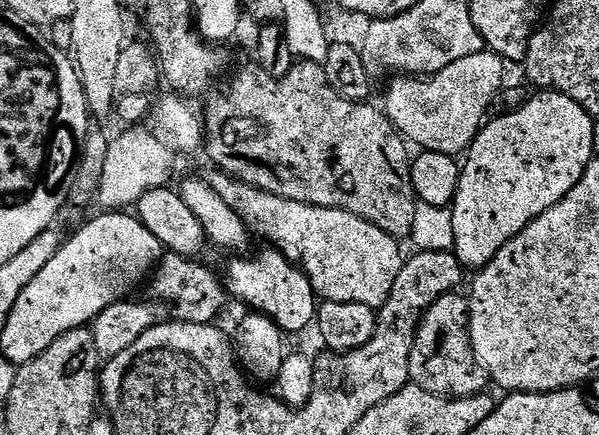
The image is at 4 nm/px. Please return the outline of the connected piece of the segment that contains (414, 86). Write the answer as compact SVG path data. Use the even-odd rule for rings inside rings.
M486 51L479 55L467 55L467 59L459 59L451 63L451 67L443 67L443 71L426 76L424 79L417 75L394 76L390 80L393 82L390 83L389 90L385 93L383 112L406 142L414 146L421 145L417 147L426 153L442 153L448 157L457 157L468 150L486 124L485 112L487 114L490 112L493 101L506 84L505 69L507 65L501 60L501 56Z

